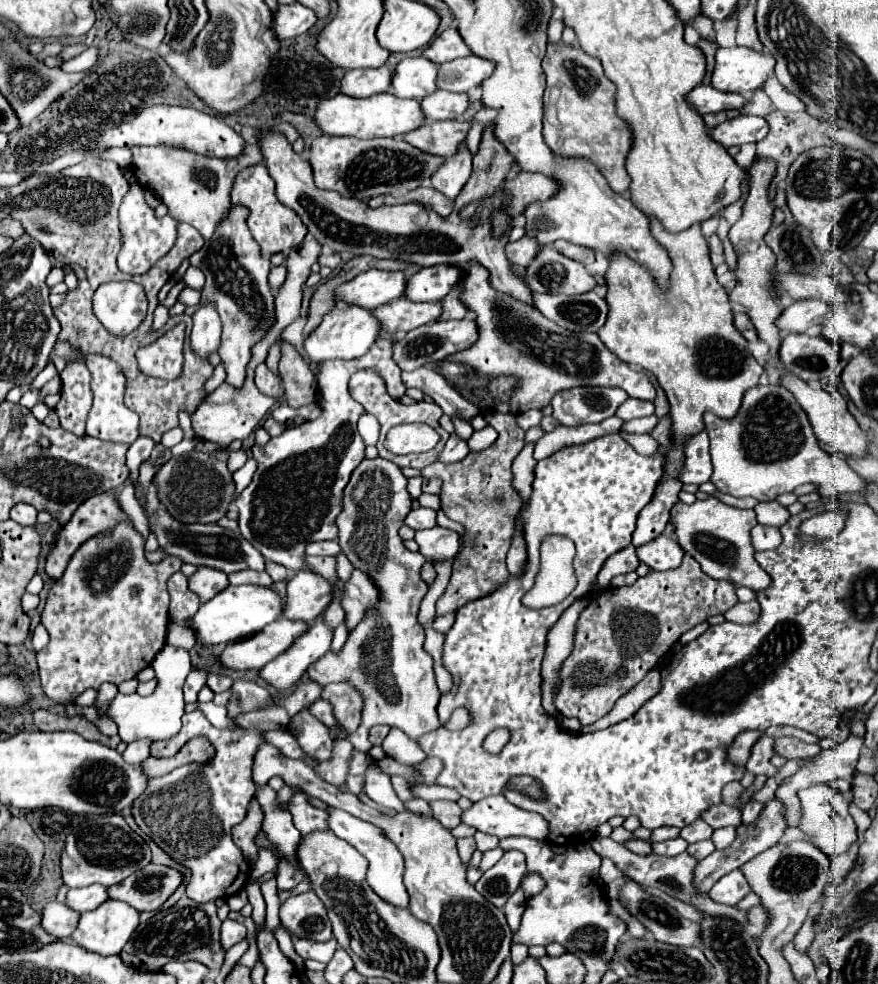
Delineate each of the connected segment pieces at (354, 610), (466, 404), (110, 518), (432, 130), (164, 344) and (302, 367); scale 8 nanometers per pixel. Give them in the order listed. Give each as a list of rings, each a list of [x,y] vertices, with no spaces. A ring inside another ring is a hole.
[[[355,568],[351,578],[343,584],[343,596],[341,596],[347,632],[351,632],[365,618],[367,610],[377,608],[379,600],[381,600],[381,592],[373,582],[373,578]]]
[[[423,366],[423,368],[417,368],[413,372],[403,372],[403,382],[407,388],[419,388],[425,394],[429,394],[447,416],[459,416],[459,418],[471,422],[479,414],[479,408],[475,404],[471,404],[469,400],[465,400],[433,368]]]
[[[113,490],[103,492],[103,494],[97,494],[97,496],[89,498],[89,500],[85,500],[85,502],[75,510],[75,514],[73,514],[73,518],[67,522],[65,530],[61,530],[61,534],[55,536],[55,546],[53,546],[53,550],[51,550],[49,558],[47,558],[47,566],[45,566],[45,572],[49,574],[49,578],[51,578],[51,580],[59,580],[59,578],[61,578],[61,574],[65,572],[65,568],[67,568],[67,564],[69,564],[69,558],[77,552],[77,548],[79,548],[83,542],[87,542],[89,538],[93,538],[93,536],[97,536],[97,534],[109,532],[109,530],[113,530],[119,522],[127,522],[127,520],[129,520],[129,518],[127,518],[127,514],[121,510],[121,506],[119,506],[117,496],[115,496]]]
[[[427,120],[421,128],[405,134],[405,140],[419,150],[425,150],[427,154],[437,156],[453,156],[461,142],[467,138],[467,132],[471,128],[471,122],[467,120],[447,120],[447,122],[435,122]]]
[[[179,324],[163,336],[147,346],[145,350],[137,350],[139,370],[149,376],[175,380],[183,372],[183,342],[185,342],[185,326]]]
[[[283,342],[281,346],[279,372],[285,384],[285,400],[289,406],[299,408],[315,400],[317,382],[309,370],[309,362],[289,342]]]

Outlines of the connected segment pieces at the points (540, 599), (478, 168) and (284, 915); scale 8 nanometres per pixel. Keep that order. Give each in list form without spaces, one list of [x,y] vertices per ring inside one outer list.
[[[557,534],[545,536],[540,547],[540,571],[522,603],[529,608],[540,609],[559,604],[567,598],[575,582],[571,568],[573,556],[573,540]]]
[[[489,124],[483,130],[479,152],[473,156],[471,178],[455,198],[455,212],[461,210],[467,202],[481,200],[481,196],[489,194],[489,190],[497,190],[497,186],[501,186],[501,182],[507,178],[507,172],[513,166],[515,166],[515,158],[497,140],[493,132],[493,124]]]
[[[313,890],[281,902],[279,918],[281,924],[289,926],[289,930],[293,930],[293,934],[299,938],[311,938],[317,942],[331,938],[331,922],[327,918],[327,910]]]

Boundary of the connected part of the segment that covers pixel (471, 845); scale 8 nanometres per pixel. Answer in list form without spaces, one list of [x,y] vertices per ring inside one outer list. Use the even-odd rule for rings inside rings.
[[[459,838],[457,840],[457,848],[459,848],[459,856],[461,856],[461,862],[463,866],[467,868],[469,866],[469,860],[475,852],[475,840],[473,838]]]

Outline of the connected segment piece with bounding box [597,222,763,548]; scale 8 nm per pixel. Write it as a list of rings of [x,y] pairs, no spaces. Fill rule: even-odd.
[[[651,222],[651,234],[667,248],[673,262],[669,292],[661,292],[653,278],[649,278],[649,272],[637,262],[623,254],[609,256],[609,322],[597,332],[601,342],[617,358],[653,372],[669,402],[671,446],[665,454],[665,472],[653,500],[639,512],[633,532],[635,548],[661,536],[669,522],[669,510],[679,500],[685,442],[703,430],[703,414],[711,412],[723,420],[735,418],[743,394],[757,386],[763,374],[763,366],[751,356],[747,342],[733,326],[729,296],[715,278],[701,226],[691,226],[681,234],[669,234],[657,222]]]

